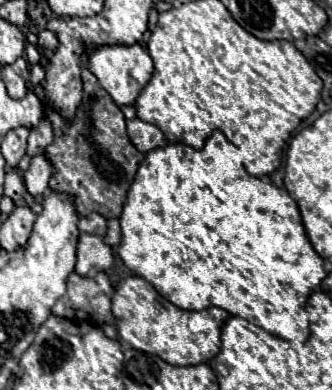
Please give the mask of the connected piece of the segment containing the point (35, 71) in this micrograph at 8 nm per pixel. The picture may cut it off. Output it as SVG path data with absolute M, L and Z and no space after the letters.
M40 61L31 65L31 77L26 86L29 91L33 91L34 88L45 79L46 70L43 68Z

